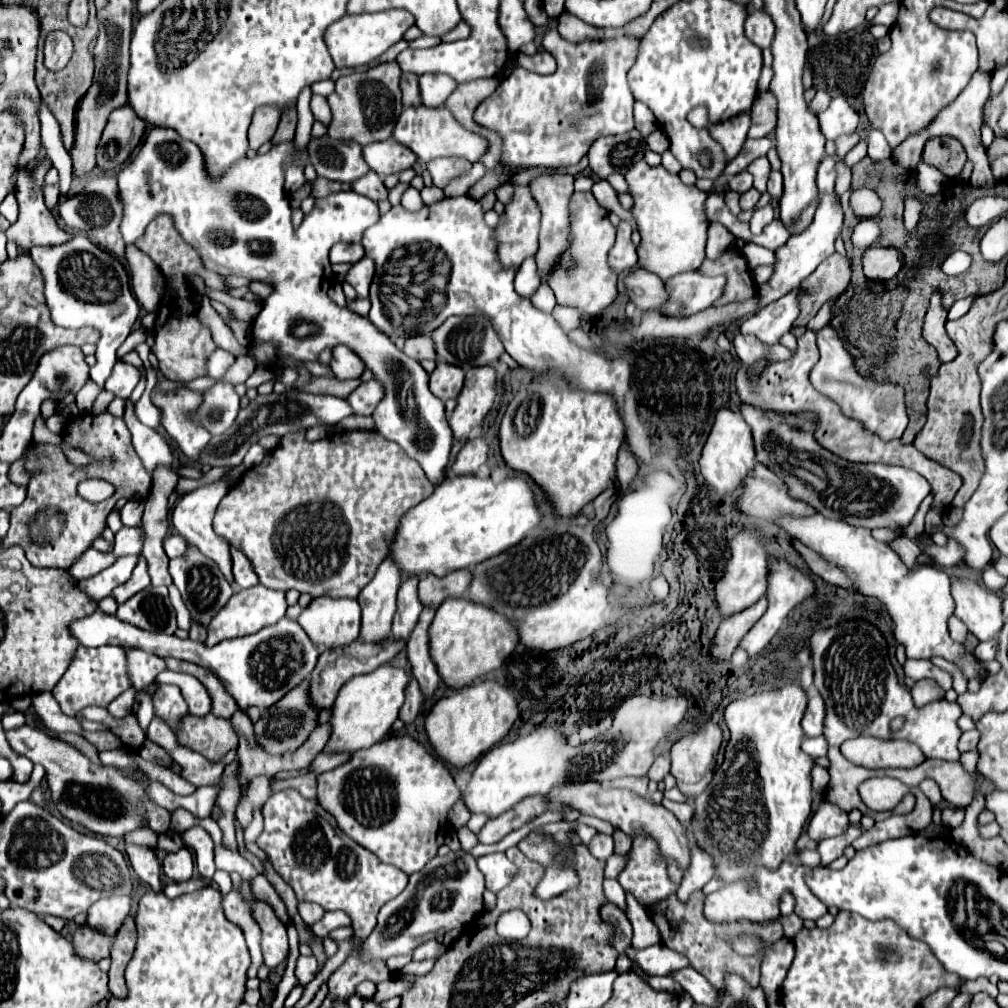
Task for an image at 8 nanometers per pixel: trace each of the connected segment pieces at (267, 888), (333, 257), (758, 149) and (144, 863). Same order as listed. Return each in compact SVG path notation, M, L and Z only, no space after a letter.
M256 876L254 882L252 882L252 888L260 896L260 900L266 900L268 904L274 906L274 910L276 910L276 914L278 914L278 918L282 922L288 922L288 912L286 912L286 906L282 902L282 898L278 896L278 892L274 890L274 886L264 876Z
M334 244L332 250L330 250L330 262L332 264L338 264L338 262L348 262L348 264L354 264L358 260L364 258L364 248L362 244Z
M758 138L758 140L750 140L744 144L744 150L732 160L726 164L724 168L724 176L726 178L732 178L736 174L740 174L752 160L760 158L760 156L766 156L768 150L774 146L774 142L770 138Z
M126 844L126 852L130 856L130 864L136 872L136 876L150 884L150 888L160 894L162 892L162 886L160 886L160 864L154 856L154 850L152 848L146 848L146 846L132 846L132 844Z

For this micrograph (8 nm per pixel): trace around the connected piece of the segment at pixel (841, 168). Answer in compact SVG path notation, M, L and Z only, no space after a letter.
M838 162L838 178L836 178L836 190L840 192L840 194L844 194L846 190L850 188L850 170L842 164L842 162Z

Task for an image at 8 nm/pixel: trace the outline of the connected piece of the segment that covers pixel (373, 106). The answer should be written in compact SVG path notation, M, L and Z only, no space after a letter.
M396 62L378 64L350 76L340 76L336 80L336 90L328 96L328 104L332 110L332 124L328 128L328 134L338 140L354 140L362 146L376 140L388 140L402 108L398 80L400 66Z

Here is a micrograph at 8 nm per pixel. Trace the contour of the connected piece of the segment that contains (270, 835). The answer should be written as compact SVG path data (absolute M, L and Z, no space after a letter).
M296 788L274 792L264 804L262 816L264 832L256 844L270 856L274 870L294 888L296 898L316 902L324 910L346 912L352 918L356 938L372 934L380 906L406 888L408 876L348 838L316 798L304 798Z

